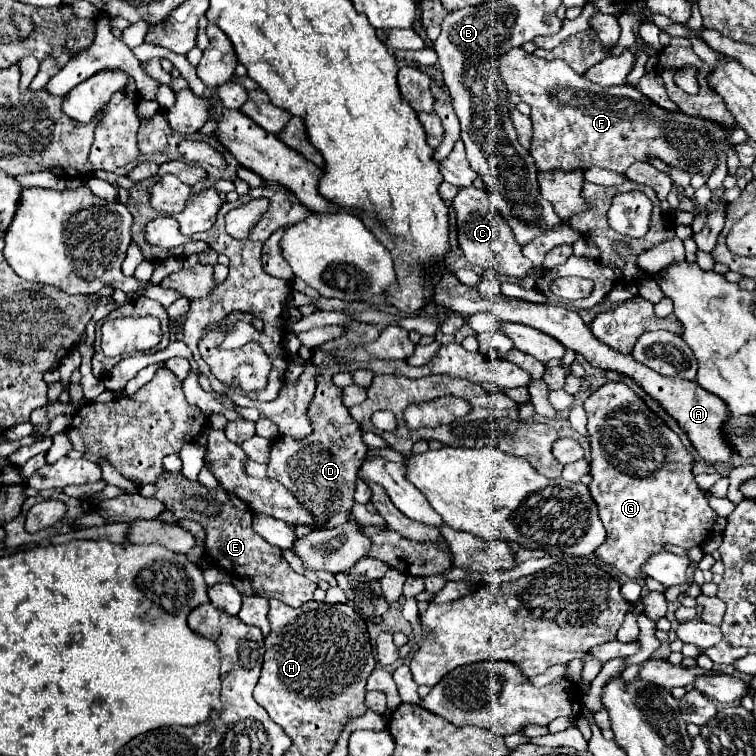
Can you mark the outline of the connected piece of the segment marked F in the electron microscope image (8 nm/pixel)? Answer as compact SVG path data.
M512 48L496 58L494 68L506 90L518 94L532 108L534 138L530 156L540 170L586 170L600 166L624 174L630 164L646 162L646 156L654 156L672 168L708 178L716 156L726 152L730 132L720 124L692 118L684 112L666 112L630 84L600 88L568 68L564 60L548 62L522 48Z

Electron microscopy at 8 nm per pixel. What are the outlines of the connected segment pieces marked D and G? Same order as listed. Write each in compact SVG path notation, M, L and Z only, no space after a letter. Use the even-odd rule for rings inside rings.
M320 344L316 348L312 348L312 360L318 360L318 362L328 362L324 368L322 368L322 374L318 376L318 382L316 382L316 394L310 402L310 408L308 408L308 418L312 420L312 436L304 438L304 440L294 440L290 436L280 436L274 444L272 444L272 454L270 454L270 462L268 462L268 478L272 480L278 480L282 486L286 486L308 510L314 512L314 516L322 522L330 520L334 516L336 510L346 510L350 512L354 500L352 500L352 492L354 492L354 486L356 486L356 480L358 480L358 470L366 458L366 452L368 452L368 446L364 444L362 440L362 430L360 426L356 424L356 420L350 416L348 408L342 404L342 388L334 386L332 382L332 376L338 374L342 368L350 368L350 366L340 366L336 364L328 352L330 352L330 344Z
M606 382L602 388L594 390L586 402L584 410L588 414L588 434L592 448L594 468L592 482L588 484L590 496L598 506L600 520L604 524L608 539L599 546L595 555L634 578L640 576L638 568L656 552L662 550L662 544L680 544L680 548L700 546L710 534L716 520L716 512L710 508L704 492L696 486L686 486L686 466L692 466L692 456L682 446L680 438L660 420L654 412L624 384L624 382Z

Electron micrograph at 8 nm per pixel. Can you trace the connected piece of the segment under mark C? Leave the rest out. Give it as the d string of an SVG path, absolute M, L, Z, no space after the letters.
M460 188L456 198L452 200L452 208L456 210L456 220L458 220L458 242L470 264L508 276L510 280L524 278L524 274L532 268L532 260L528 260L522 254L522 248L516 242L514 232L510 230L506 220L500 216L500 212L494 214L494 208L486 190Z

